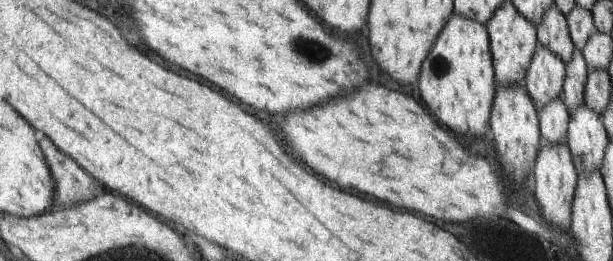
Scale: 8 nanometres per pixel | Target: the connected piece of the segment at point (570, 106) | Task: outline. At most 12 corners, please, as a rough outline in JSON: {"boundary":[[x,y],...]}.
{"boundary":[[575,49],[565,63],[561,99],[569,112],[584,104],[587,71]]}

